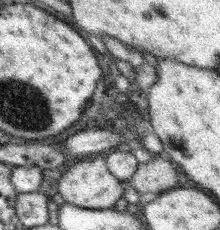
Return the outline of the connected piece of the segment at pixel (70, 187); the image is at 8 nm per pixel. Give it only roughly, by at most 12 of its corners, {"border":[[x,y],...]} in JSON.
{"border":[[100,156],[58,175],[66,203],[112,209],[123,183]]}

